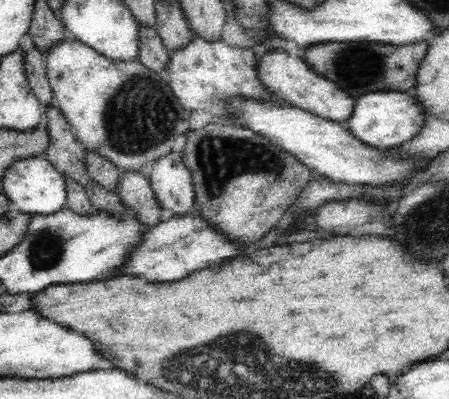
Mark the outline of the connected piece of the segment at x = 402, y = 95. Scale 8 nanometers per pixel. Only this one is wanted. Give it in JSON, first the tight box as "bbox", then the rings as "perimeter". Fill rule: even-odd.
{"bbox":[344,90,422,148],"perimeter":[[[413,90],[371,91],[360,95],[356,102],[344,125],[356,140],[363,141],[363,144],[371,148],[399,146],[401,142],[412,138],[422,125],[422,108],[416,104]]]}

